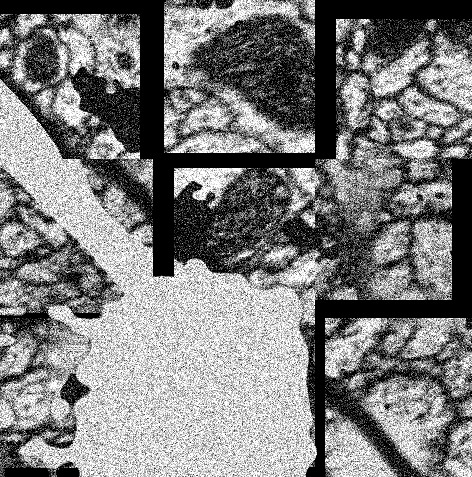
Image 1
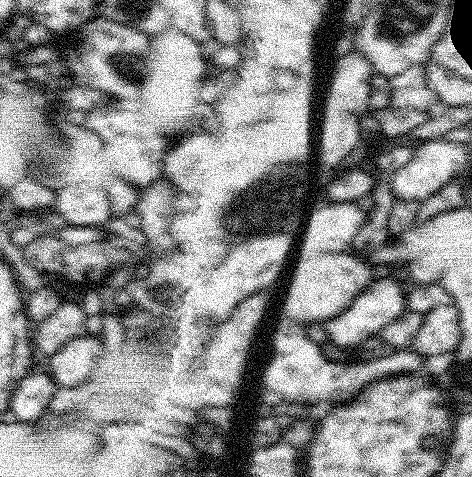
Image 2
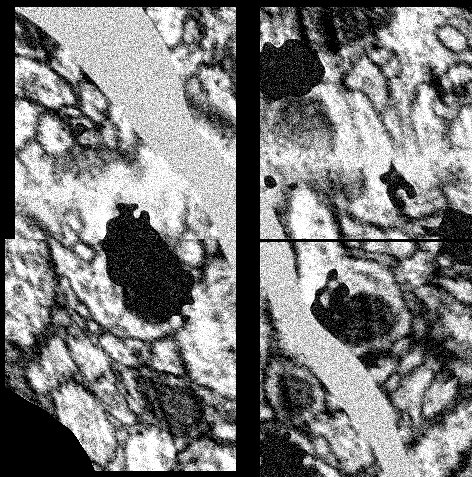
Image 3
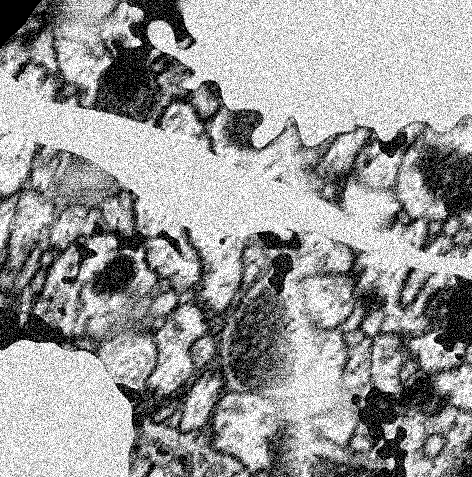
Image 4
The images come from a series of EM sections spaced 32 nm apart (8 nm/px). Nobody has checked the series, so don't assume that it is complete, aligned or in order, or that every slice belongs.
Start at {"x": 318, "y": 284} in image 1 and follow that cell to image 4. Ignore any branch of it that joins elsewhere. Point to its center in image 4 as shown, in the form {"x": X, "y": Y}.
{"x": 123, "y": 363}

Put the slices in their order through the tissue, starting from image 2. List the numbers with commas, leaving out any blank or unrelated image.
2, 3, 4, 1

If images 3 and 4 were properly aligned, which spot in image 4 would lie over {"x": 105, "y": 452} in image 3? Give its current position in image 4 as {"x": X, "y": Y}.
{"x": 37, "y": 72}

